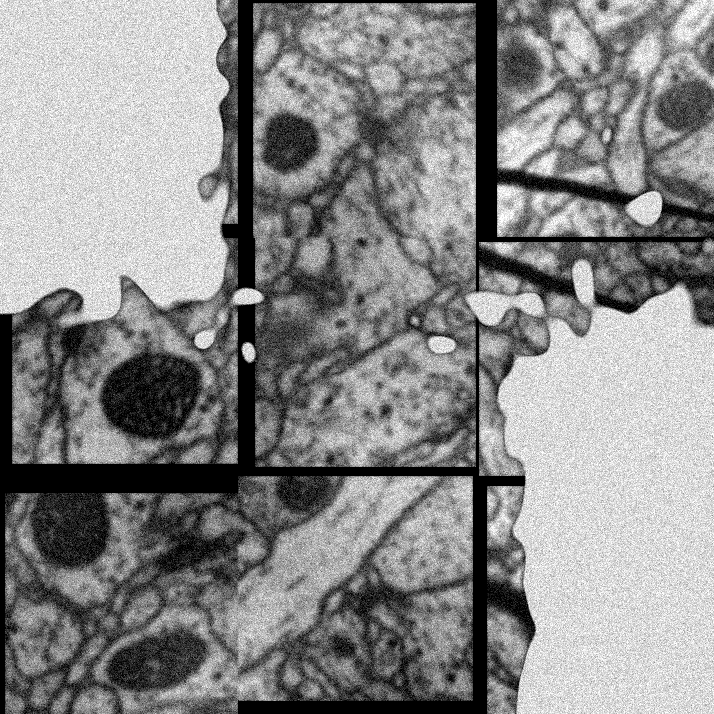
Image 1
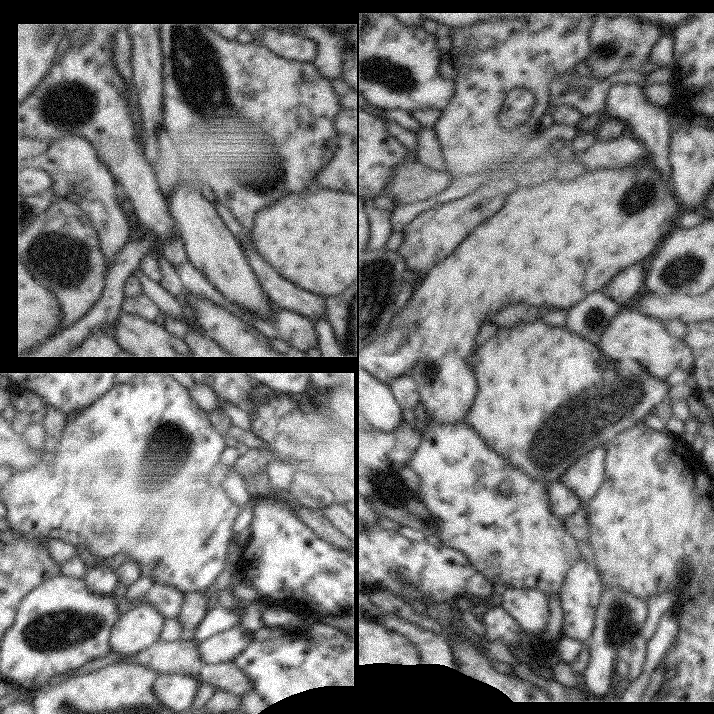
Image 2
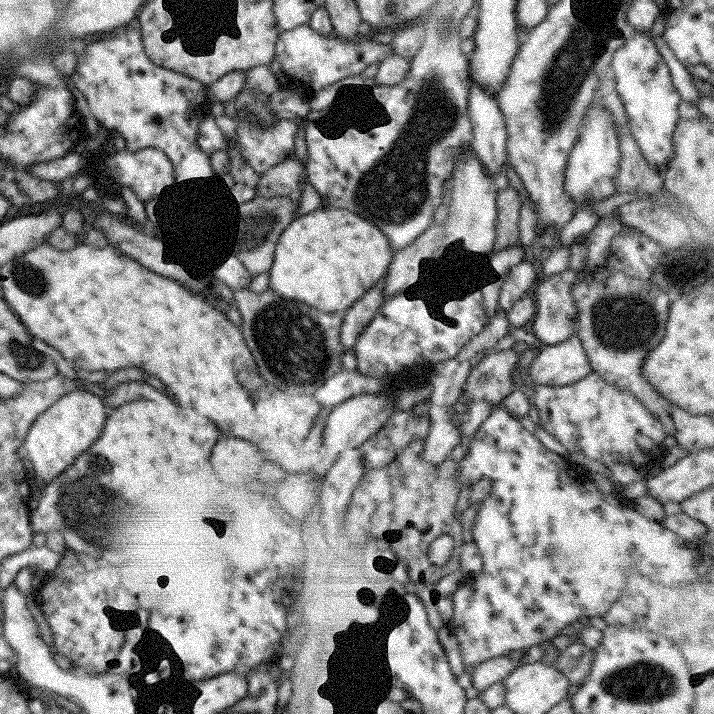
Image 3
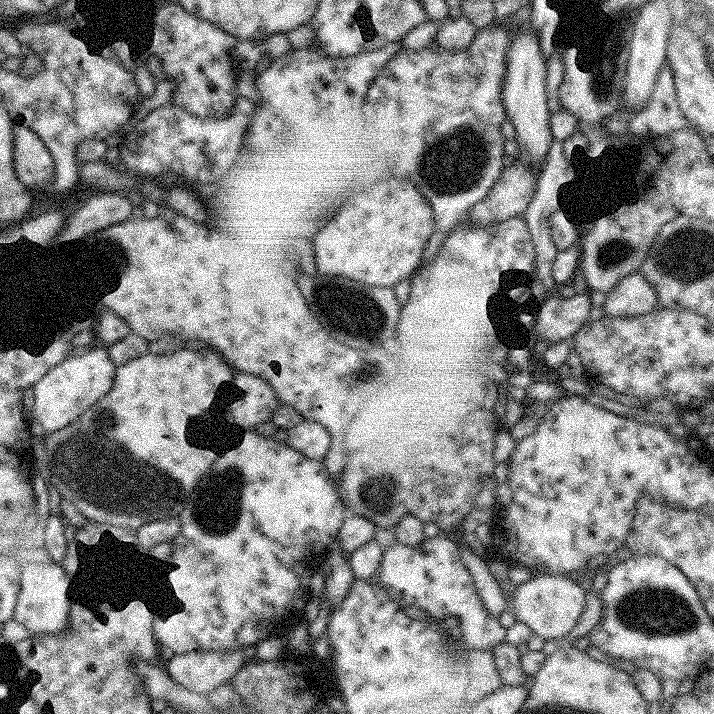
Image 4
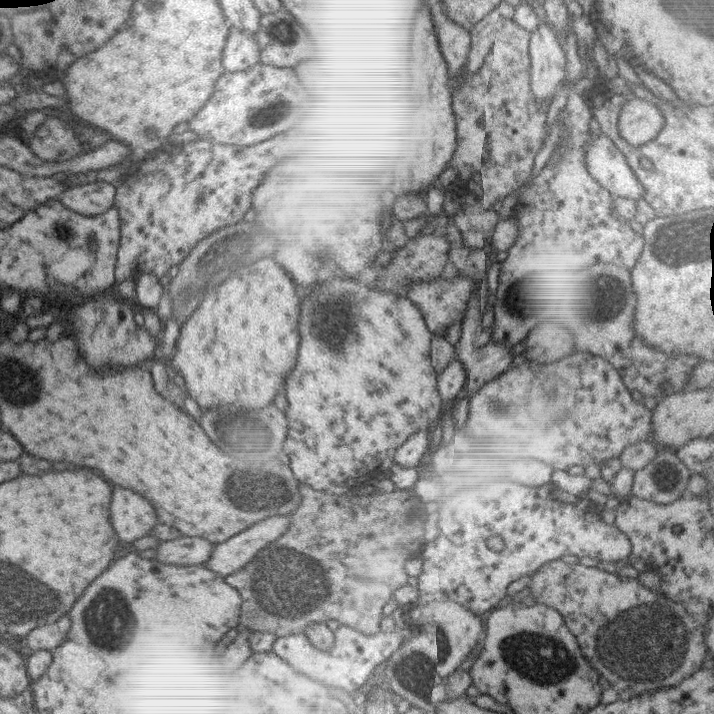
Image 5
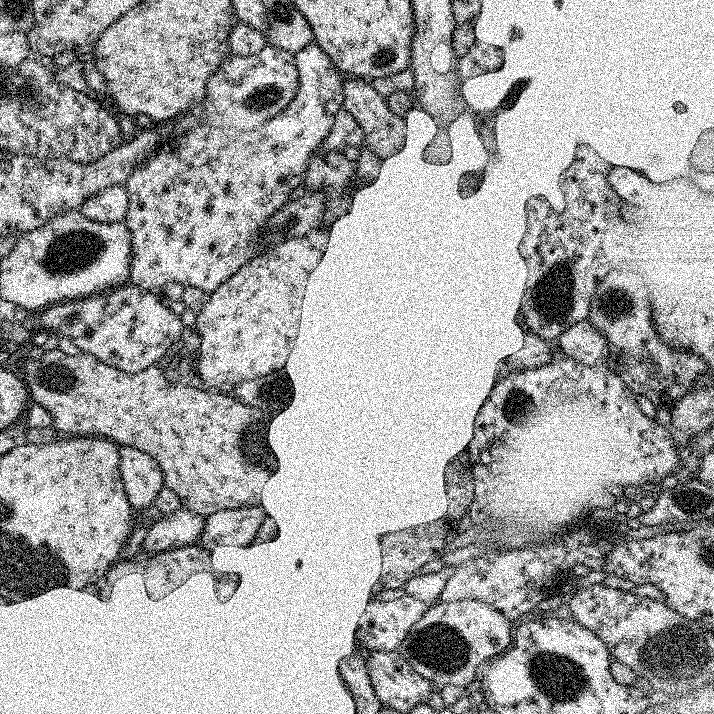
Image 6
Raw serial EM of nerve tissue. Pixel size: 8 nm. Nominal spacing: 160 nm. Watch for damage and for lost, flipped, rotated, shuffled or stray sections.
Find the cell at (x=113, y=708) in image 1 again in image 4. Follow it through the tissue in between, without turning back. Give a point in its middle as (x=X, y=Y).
(x=550, y=605)

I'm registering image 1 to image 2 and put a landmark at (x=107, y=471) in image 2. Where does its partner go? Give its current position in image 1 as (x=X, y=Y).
(x=127, y=518)

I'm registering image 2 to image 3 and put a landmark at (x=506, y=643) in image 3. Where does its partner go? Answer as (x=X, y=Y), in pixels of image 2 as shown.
(x=176, y=561)

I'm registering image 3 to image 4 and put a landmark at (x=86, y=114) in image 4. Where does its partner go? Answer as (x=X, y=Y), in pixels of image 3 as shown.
(x=44, y=143)

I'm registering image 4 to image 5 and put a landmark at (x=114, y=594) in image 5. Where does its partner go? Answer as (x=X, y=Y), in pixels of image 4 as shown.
(x=224, y=488)

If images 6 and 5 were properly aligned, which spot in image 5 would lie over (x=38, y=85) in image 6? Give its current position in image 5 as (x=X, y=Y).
(x=25, y=107)

